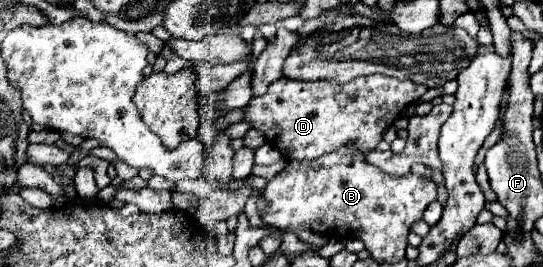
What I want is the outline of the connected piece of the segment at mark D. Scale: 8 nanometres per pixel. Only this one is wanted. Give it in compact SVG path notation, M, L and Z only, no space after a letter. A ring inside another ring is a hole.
M362 76L360 80L352 80L348 84L336 82L300 82L280 78L270 84L264 96L252 98L244 120L252 120L252 126L266 136L266 140L276 146L284 160L316 160L328 152L334 152L342 146L356 148L360 152L370 152L382 140L384 130L414 102L418 100L428 88L422 84L414 84L412 80L396 80L388 76Z

